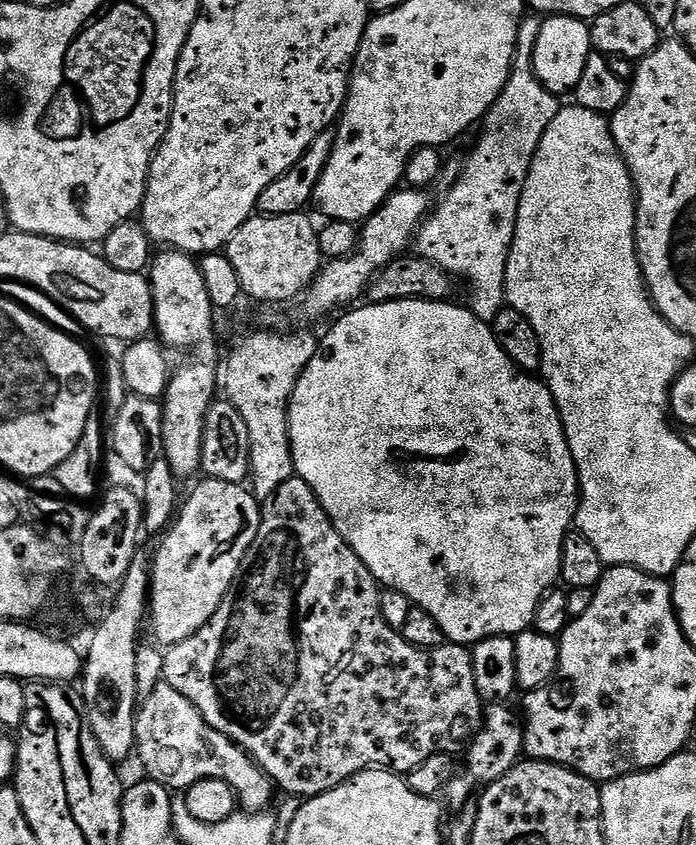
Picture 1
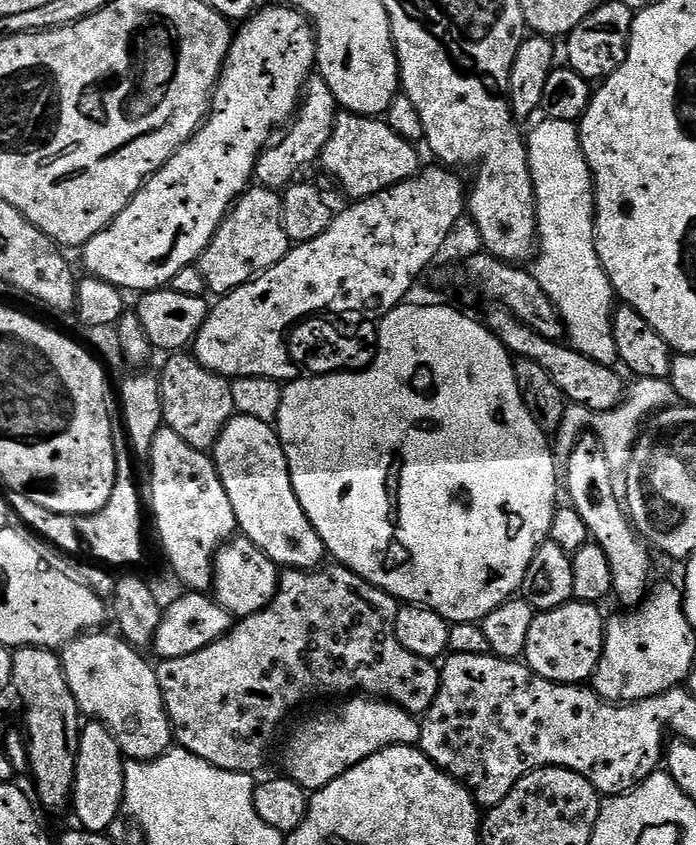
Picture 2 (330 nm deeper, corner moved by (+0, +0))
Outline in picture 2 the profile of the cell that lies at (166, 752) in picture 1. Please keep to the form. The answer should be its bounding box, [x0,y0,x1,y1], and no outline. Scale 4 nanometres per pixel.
[62,631,174,761]

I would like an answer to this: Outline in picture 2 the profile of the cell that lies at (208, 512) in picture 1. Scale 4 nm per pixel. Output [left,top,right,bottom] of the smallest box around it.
[212,538,280,618]

